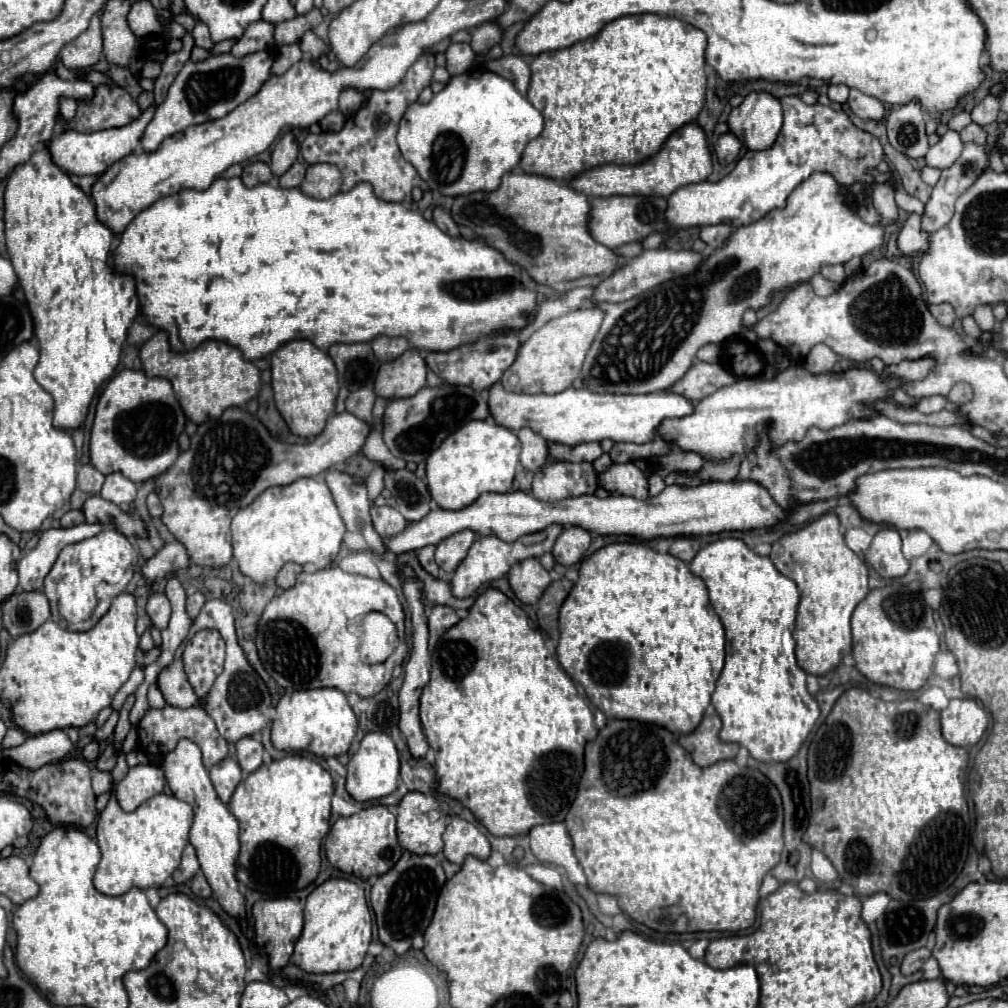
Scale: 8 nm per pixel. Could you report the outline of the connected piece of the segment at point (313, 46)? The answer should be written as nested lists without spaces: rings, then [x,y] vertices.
[[[308,31],[308,33],[298,41],[298,45],[300,45],[300,49],[302,49],[306,55],[310,55],[310,59],[312,59],[314,63],[316,63],[316,57],[318,57],[318,55],[322,55],[322,53],[328,51],[326,43],[324,43],[320,37],[316,37],[312,31]]]

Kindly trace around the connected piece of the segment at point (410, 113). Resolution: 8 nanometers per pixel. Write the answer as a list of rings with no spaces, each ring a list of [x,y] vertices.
[[[474,67],[468,73],[456,75],[450,83],[432,97],[430,103],[408,105],[400,125],[398,125],[398,147],[402,155],[416,167],[418,175],[428,183],[428,187],[440,195],[456,197],[474,191],[494,191],[500,185],[504,173],[512,171],[522,157],[528,141],[536,139],[542,131],[542,115],[530,101],[518,93],[518,89],[504,77]]]

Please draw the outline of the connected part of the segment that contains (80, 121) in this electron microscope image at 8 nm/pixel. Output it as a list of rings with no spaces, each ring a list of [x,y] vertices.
[[[96,87],[96,95],[90,103],[78,103],[76,117],[68,121],[68,127],[80,133],[94,133],[102,129],[124,127],[140,117],[140,107],[132,95],[118,87]]]

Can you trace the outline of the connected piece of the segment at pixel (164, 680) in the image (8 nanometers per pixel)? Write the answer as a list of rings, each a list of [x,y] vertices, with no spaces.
[[[184,643],[176,649],[174,661],[158,675],[158,689],[162,691],[168,705],[186,709],[196,703],[196,695],[192,693],[192,687],[182,667],[182,649],[184,649]]]

